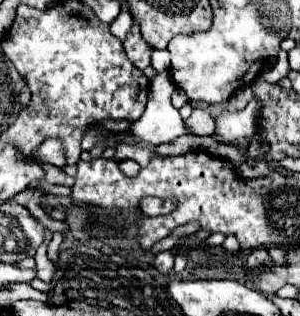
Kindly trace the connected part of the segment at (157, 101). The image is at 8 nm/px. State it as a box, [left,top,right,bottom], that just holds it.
[130,71,194,145]

